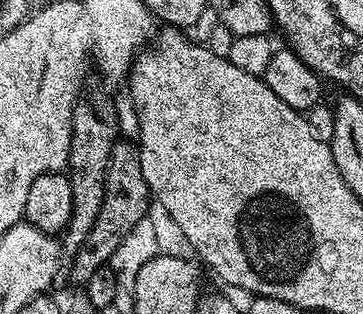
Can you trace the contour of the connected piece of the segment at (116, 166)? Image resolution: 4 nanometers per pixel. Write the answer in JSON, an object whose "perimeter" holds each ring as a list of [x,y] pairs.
{"perimeter":[[[119,140],[113,146],[109,171],[105,177],[105,191],[103,192],[103,208],[99,208],[99,220],[95,220],[95,228],[87,236],[84,247],[78,254],[72,255],[73,278],[78,284],[89,281],[100,266],[109,266],[113,260],[115,248],[123,241],[123,236],[139,224],[149,213],[151,195],[147,188],[147,180],[143,180],[140,149],[132,141]]]}

